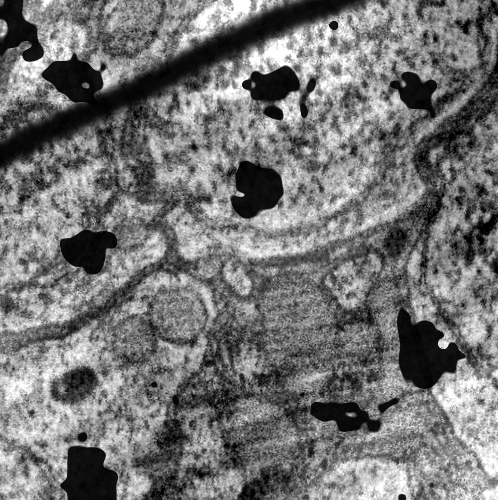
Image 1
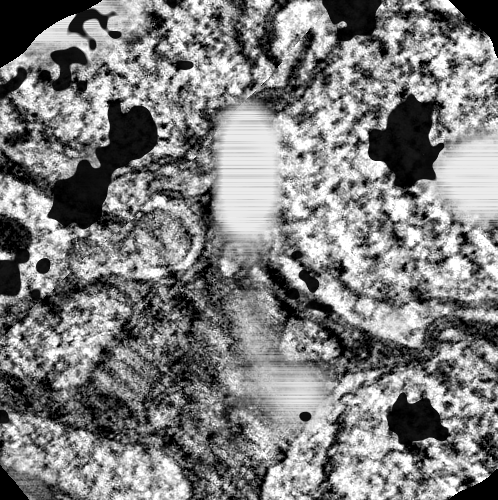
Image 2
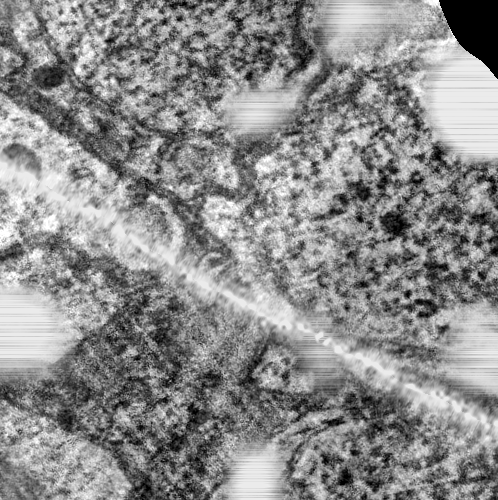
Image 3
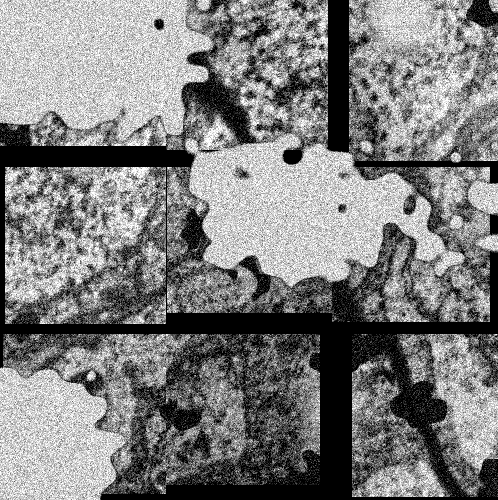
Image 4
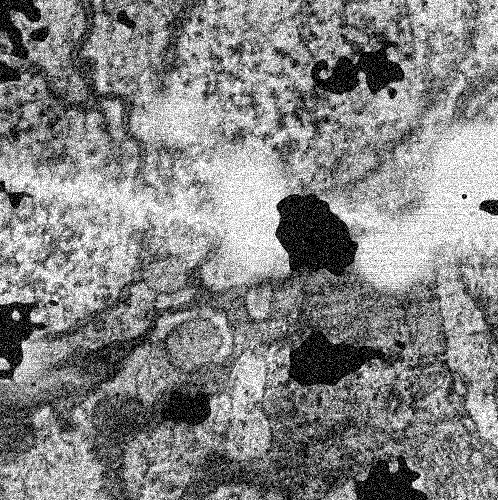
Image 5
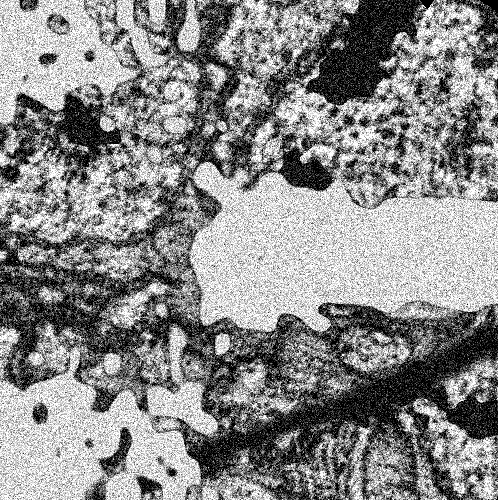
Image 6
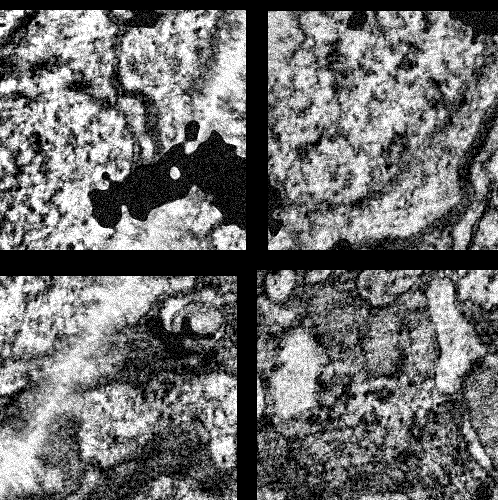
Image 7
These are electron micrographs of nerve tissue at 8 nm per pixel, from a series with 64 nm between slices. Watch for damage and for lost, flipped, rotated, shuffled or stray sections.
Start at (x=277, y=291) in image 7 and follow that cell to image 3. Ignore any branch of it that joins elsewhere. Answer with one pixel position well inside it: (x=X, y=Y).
(x=212, y=265)

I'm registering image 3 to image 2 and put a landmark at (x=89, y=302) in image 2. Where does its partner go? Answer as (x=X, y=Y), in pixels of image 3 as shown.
(x=73, y=287)

